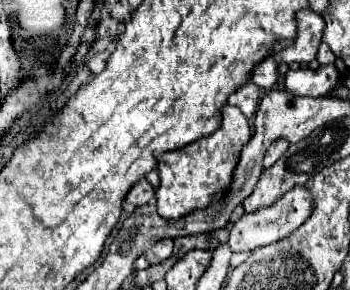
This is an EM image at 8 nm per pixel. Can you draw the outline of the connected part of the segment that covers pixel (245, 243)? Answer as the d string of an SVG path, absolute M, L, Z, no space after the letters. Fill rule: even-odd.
M293 186L287 194L279 196L273 204L263 206L255 212L243 214L231 228L231 236L229 236L229 246L233 252L243 252L243 250L255 250L259 246L267 246L273 244L285 236L289 236L291 232L295 232L313 212L313 194L309 192L307 186Z

